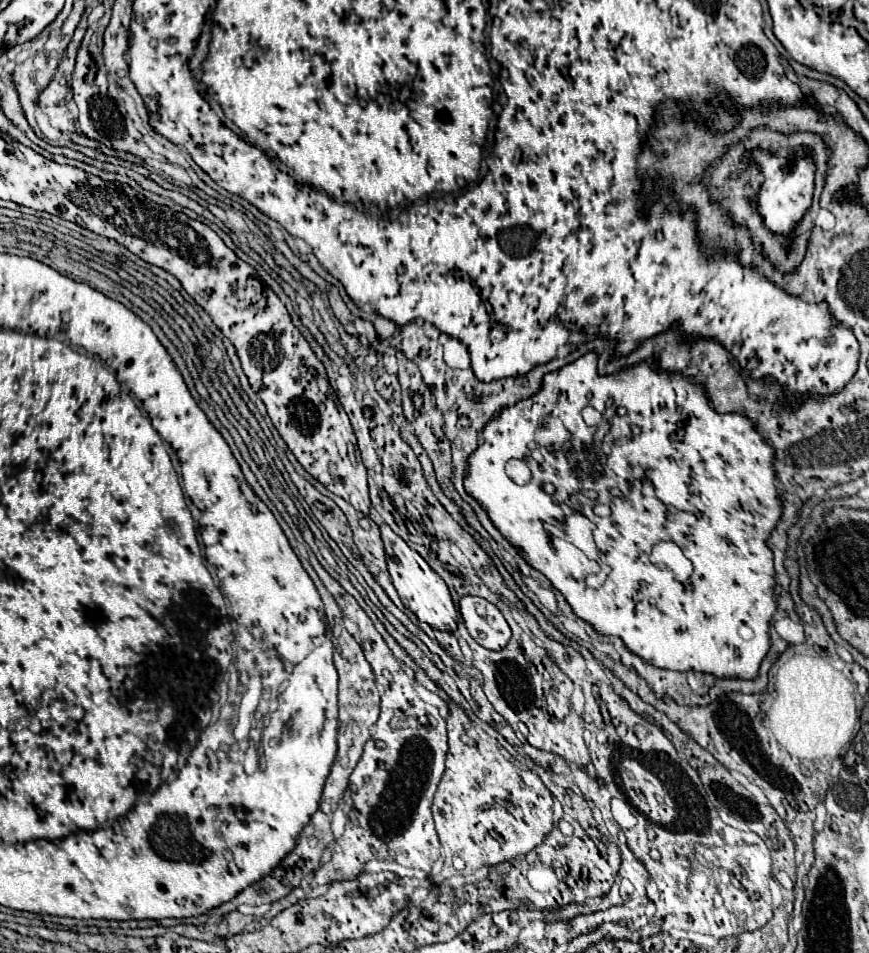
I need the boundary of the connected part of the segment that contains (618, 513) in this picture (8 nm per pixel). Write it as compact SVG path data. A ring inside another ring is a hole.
M587 353L587 355L579 357L575 363L565 365L563 369L545 375L545 377L543 377L543 387L541 387L541 391L539 391L537 395L533 395L533 397L529 397L529 399L525 399L525 401L521 401L521 403L509 407L509 409L503 409L499 415L495 415L495 417L489 421L489 425L483 429L481 437L483 437L483 439L481 439L479 447L477 447L477 449L471 453L471 457L469 457L469 477L465 479L465 489L487 509L489 519L495 523L495 527L497 527L515 547L521 547L521 549L523 549L525 559L527 559L535 569L539 569L539 571L553 583L555 589L559 589L559 591L565 595L565 599L569 601L569 605L573 607L573 611L575 611L577 617L581 617L583 621L591 623L591 625L593 625L599 633L603 633L603 635L619 635L619 637L625 641L625 645L627 645L633 653L637 653L639 657L651 661L651 663L657 665L657 667L675 669L675 671L689 671L689 669L695 669L695 671L713 673L713 675L717 675L717 677L741 677L741 679L753 679L753 677L757 677L759 663L763 661L763 657L765 657L767 651L769 651L769 619L771 619L771 615L777 611L777 605L775 605L775 599L773 599L773 585L775 585L775 579L773 579L773 553L769 551L769 547L765 545L765 541L767 541L771 529L775 527L775 523L777 523L777 519L779 519L779 515L781 515L781 507L779 507L779 491L777 491L777 487L775 487L773 449L771 449L771 445L769 445L767 441L763 441L763 439L759 437L759 433L755 431L755 427L753 427L751 421L747 421L745 417L735 415L735 413L731 413L731 415L717 415L717 413L711 409L709 401L707 401L705 389L703 389L701 385L697 385L691 377L681 377L681 375L673 375L673 377L671 377L671 375L663 375L663 373L655 371L655 369L651 367L651 363L643 363L643 365L631 367L631 369L627 369L627 371L621 371L619 375L605 375L605 377L599 377L599 375L597 375L597 355L595 355L595 353ZM585 407L593 407L593 409L597 409L597 411L601 413L599 427L585 427L585 421L583 421L583 417L581 417L581 411L583 411ZM547 415L559 417L559 419L563 421L563 425L573 433L573 439L571 439L569 443L565 443L561 451L549 451L549 449L545 449L545 447L539 447L539 449L541 449L541 455L543 455L543 463L537 463L537 461L529 455L527 443L533 439L533 431L541 425L541 419L547 417ZM603 441L607 441L607 443L611 445L611 457L607 457L605 453L601 453L601 443L603 443ZM509 459L523 459L523 461L529 465L533 477L531 477L531 481L529 481L527 485L517 485L517 483L513 483L513 481L509 479L509 475L505 473L505 463L507 463ZM669 461L673 461L673 465L681 465L681 473L689 473L689 469L693 469L693 497L697 497L697 501L701 501L701 513L697 513L697 517L693 517L693 515L689 515L689 513L683 513L683 511L673 511L673 513L669 513L669 515L665 517L665 521L669 521L669 525L681 525L681 529L673 529L673 531L671 531L671 529L665 529L667 533L673 533L675 537L655 537L659 525L653 525L653 511L647 511L647 497L641 493L643 479L641 479L641 477L635 477L635 471L641 469L643 473L653 473L653 469L657 469L657 465L669 465ZM545 481L549 481L549 483L555 485L553 497L549 497L549 495L545 495L545 493L541 491L541 485L543 485ZM599 503L611 507L611 515L609 515L609 517L597 517L597 515L593 513L593 507L599 505ZM571 505L583 509L585 515L597 525L597 529L593 531L593 537L595 537L597 547L599 547L599 551L601 551L601 561L611 567L611 575L609 575L607 581L601 585L601 589L591 589L591 587L585 583L587 573L597 573L597 567L599 567L599 565L593 563L593 561L589 561L589 559L587 559L579 549L575 549L571 543L559 543L557 537L553 537L553 535L549 535L547 531L543 531L545 525L561 525L561 523L565 521L567 509L569 509ZM657 541L673 541L675 545L681 547L681 551L687 555L687 559L693 561L693 567L695 567L695 569L693 569L693 575L691 575L691 579L689 579L687 583L675 581L675 575L673 575L665 565L661 567L661 565L655 565L655 563L649 561L651 547L653 547Z

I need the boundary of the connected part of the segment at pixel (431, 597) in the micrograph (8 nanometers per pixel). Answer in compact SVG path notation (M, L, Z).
M381 525L381 539L385 543L385 553L387 553L387 569L391 573L393 585L407 609L411 609L421 621L427 621L435 629L445 629L453 631L455 629L455 605L451 601L449 589L445 581L427 565L427 561L413 551L397 533L391 531L391 527Z

